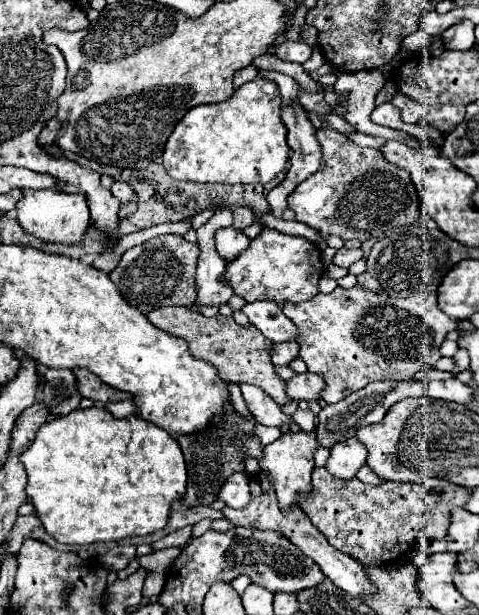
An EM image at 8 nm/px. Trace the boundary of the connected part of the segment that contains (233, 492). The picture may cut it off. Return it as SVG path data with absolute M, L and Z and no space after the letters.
M235 473L235 475L231 475L223 483L219 499L223 499L227 503L227 507L231 507L231 509L243 509L251 501L247 473Z

